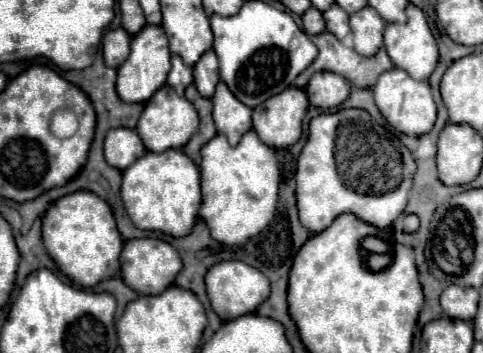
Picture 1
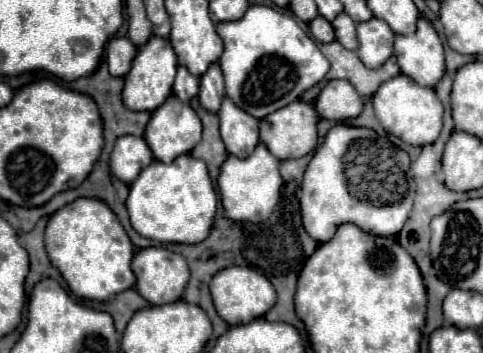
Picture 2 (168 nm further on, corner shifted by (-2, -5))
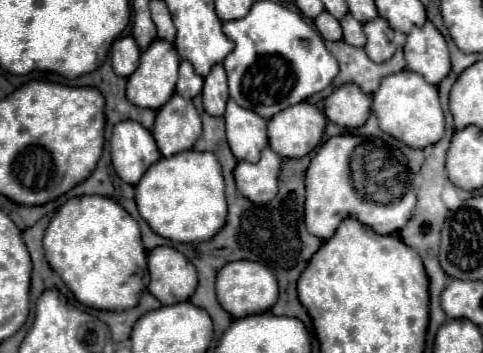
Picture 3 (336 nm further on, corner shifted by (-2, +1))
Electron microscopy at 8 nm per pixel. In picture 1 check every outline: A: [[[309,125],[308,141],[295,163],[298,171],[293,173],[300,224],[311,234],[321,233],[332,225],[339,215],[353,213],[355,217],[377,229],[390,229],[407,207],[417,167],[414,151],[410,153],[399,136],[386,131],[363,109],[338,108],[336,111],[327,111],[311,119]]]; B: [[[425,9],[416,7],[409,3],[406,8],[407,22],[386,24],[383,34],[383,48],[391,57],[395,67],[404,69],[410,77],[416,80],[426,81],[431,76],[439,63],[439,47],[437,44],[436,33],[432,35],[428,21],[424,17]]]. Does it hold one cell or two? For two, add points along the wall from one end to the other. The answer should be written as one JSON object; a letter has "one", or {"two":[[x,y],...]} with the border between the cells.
{"A":"one","B":"one"}

